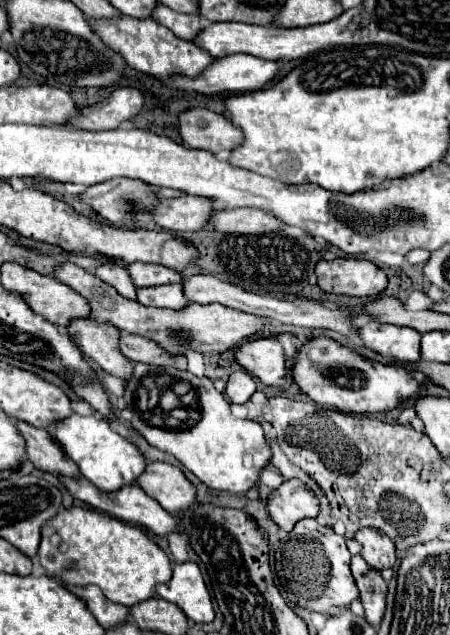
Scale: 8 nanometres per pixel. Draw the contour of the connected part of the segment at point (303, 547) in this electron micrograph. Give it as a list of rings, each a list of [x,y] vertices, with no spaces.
[[[301,519],[281,545],[281,557],[275,559],[275,571],[291,603],[323,615],[335,615],[341,607],[351,607],[351,603],[359,599],[349,561],[351,553],[343,535],[337,535],[329,525],[317,523],[317,519]]]

